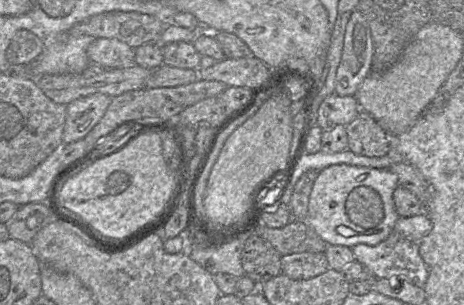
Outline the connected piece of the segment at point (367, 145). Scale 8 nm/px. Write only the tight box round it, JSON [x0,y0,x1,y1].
[345,112,391,157]

